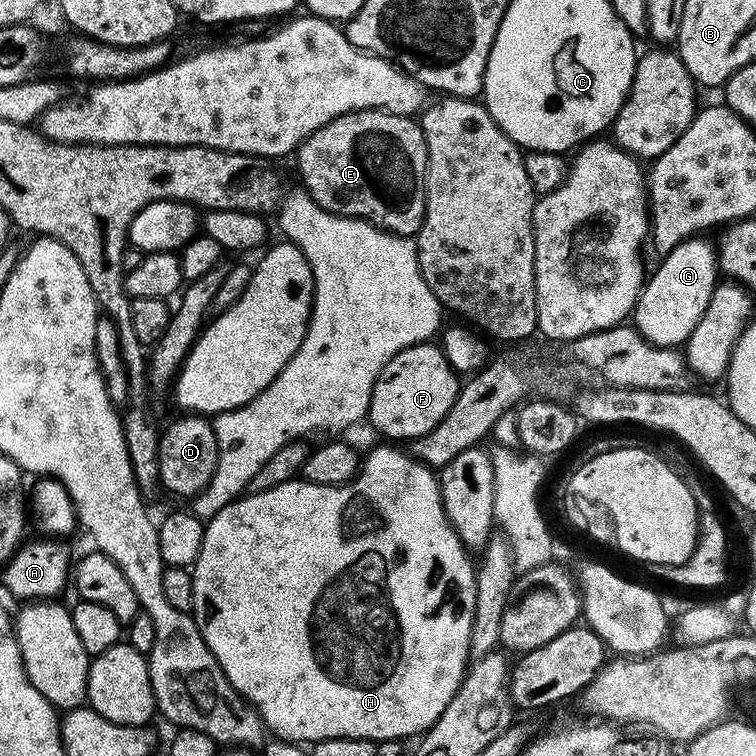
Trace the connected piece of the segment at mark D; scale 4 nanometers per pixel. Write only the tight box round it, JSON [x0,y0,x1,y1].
[158,414,218,498]

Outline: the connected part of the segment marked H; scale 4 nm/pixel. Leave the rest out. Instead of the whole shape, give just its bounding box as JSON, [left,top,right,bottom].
[191,442,477,742]

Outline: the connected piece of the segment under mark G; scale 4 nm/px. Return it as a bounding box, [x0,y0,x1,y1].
[634,238,717,348]

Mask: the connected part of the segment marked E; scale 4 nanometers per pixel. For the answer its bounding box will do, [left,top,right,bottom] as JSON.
[294,110,428,237]

